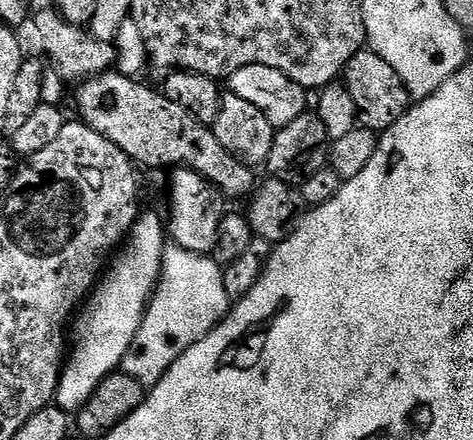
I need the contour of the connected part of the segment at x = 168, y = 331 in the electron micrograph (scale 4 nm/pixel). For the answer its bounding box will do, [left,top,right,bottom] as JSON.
[120,244,231,388]

